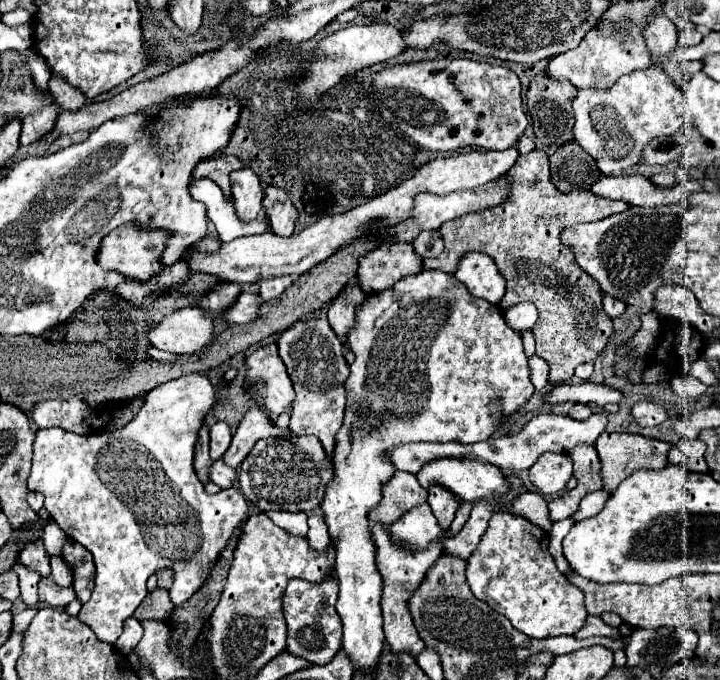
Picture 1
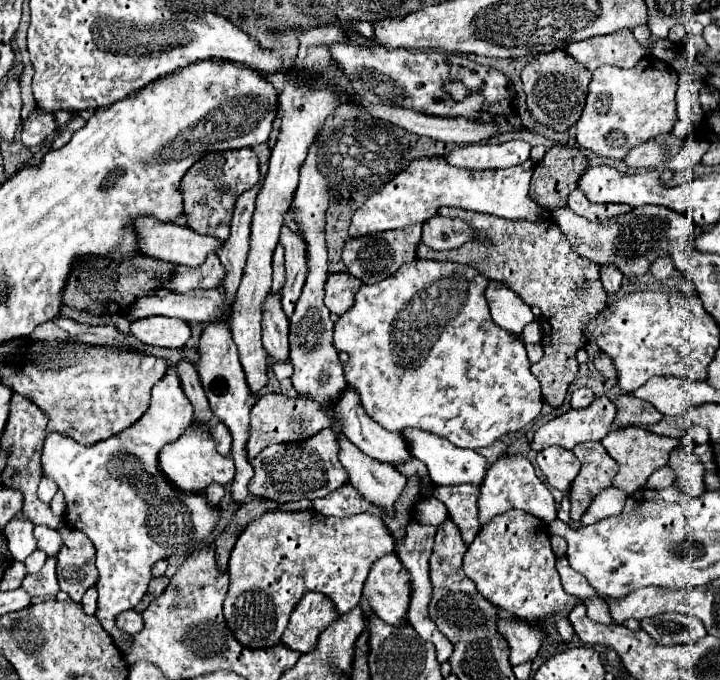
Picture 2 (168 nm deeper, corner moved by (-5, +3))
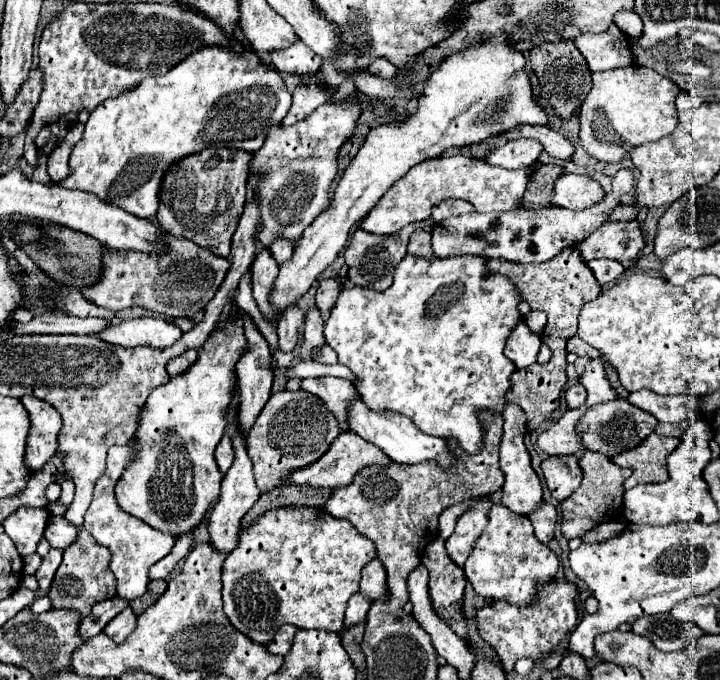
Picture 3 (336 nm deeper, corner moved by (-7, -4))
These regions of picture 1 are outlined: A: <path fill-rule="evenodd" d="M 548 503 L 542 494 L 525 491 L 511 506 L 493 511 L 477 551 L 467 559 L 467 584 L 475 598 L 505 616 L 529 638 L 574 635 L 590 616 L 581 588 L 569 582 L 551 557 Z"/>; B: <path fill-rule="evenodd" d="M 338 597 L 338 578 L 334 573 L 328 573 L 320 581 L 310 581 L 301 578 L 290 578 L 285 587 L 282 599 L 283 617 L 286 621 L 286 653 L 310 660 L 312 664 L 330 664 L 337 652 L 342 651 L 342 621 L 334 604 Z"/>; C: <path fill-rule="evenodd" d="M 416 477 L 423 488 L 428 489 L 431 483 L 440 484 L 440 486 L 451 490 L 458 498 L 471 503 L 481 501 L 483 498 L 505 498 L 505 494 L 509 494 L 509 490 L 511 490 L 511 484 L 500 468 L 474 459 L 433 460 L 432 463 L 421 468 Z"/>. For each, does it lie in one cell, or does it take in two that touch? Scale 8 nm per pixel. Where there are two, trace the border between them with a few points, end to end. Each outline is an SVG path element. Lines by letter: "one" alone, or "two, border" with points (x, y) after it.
A: two, border (502, 510), (520, 515), (548, 532)
B: one
C: one

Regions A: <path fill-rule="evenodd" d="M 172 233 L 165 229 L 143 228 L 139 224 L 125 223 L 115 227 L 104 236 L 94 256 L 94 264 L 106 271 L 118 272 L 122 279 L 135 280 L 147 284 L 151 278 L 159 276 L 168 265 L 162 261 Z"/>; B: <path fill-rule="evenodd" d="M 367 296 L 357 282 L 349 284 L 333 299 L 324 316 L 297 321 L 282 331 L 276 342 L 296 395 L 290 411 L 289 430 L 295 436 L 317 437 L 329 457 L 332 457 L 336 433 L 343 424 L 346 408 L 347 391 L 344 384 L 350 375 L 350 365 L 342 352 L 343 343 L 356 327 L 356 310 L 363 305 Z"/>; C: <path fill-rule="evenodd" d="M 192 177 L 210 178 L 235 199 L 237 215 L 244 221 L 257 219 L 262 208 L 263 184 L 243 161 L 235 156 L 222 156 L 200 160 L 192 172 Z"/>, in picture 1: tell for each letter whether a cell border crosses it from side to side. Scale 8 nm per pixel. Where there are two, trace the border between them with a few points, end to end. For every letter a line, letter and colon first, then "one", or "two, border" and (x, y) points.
A: one
B: two, border (324, 314), (328, 324), (342, 343)
C: two, border (244, 167), (233, 169), (229, 173), (231, 193)

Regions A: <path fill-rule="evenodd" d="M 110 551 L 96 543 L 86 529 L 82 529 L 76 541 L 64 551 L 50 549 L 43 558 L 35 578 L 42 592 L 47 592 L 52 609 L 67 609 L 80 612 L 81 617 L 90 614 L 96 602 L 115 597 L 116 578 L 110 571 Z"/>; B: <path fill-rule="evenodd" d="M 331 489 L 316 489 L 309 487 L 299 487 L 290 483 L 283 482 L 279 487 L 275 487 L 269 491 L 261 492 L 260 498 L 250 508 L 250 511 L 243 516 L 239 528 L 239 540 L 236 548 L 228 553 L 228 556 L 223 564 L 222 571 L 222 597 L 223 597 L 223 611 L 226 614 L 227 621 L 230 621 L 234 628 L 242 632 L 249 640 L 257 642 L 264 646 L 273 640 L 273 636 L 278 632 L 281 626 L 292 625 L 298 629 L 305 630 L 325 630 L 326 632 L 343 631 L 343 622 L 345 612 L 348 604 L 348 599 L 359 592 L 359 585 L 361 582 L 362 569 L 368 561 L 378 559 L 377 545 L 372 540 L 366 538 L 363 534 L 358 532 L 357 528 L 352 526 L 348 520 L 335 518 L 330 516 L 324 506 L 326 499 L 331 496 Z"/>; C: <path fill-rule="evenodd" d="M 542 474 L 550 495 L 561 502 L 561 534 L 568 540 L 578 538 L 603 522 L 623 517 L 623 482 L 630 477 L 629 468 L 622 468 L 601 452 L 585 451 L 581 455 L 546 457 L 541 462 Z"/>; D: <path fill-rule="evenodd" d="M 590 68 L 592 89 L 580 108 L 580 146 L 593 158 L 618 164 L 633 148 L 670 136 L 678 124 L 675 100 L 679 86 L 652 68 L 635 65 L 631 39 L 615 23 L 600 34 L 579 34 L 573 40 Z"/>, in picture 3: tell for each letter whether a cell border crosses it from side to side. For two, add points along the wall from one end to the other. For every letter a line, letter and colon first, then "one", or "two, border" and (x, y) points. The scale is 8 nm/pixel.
A: two, border (63, 551), (62, 559), (53, 575), (48, 592)
B: two, border (322, 507), (285, 505), (268, 509), (239, 533)
C: two, border (578, 456), (582, 478), (579, 486), (561, 503)
D: two, border (634, 65), (599, 70), (593, 73)

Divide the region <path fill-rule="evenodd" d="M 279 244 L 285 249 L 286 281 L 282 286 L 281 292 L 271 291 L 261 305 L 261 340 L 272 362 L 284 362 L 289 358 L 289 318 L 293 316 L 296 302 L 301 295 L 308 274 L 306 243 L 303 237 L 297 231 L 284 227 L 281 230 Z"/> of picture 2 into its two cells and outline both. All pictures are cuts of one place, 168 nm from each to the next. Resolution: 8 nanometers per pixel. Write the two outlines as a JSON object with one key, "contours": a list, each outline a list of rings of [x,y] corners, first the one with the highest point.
{"contours":[[[[284,227],[281,230],[279,244],[285,249],[286,277],[281,290],[281,306],[286,317],[290,318],[308,274],[306,243],[297,231]]],[[[271,291],[261,305],[261,340],[270,361],[289,358],[289,318],[281,306],[281,292]]]]}

